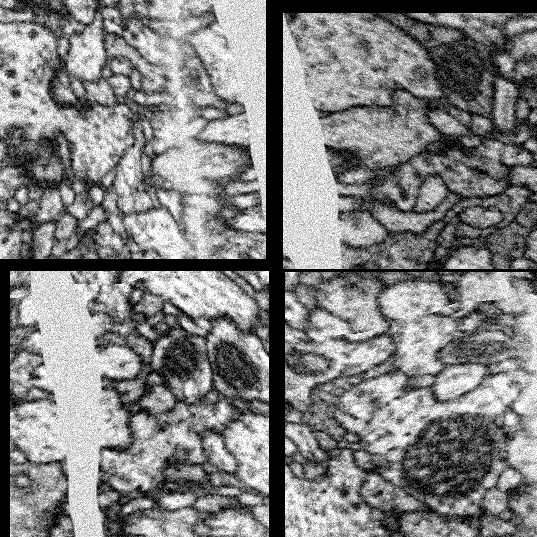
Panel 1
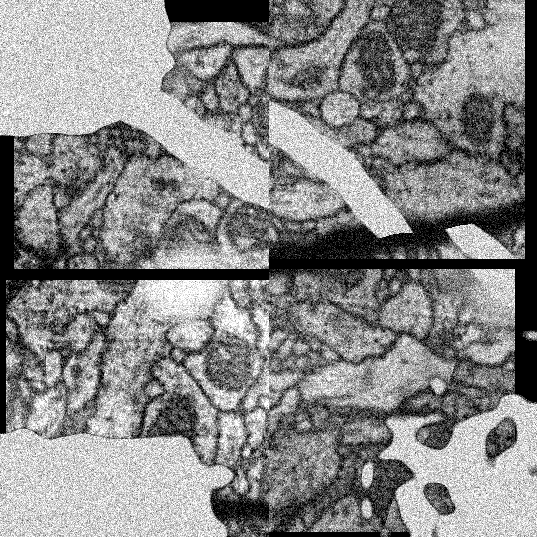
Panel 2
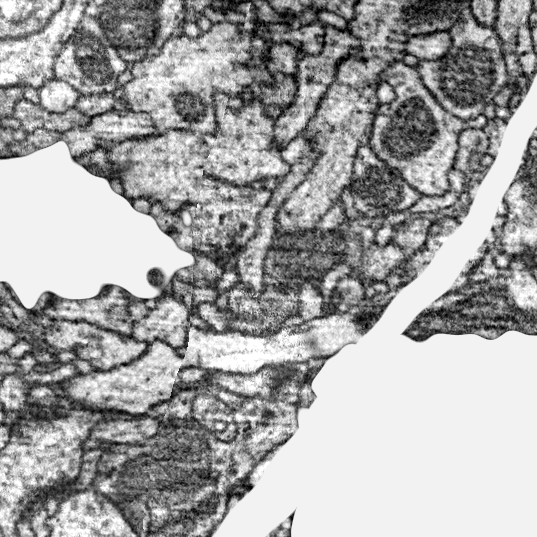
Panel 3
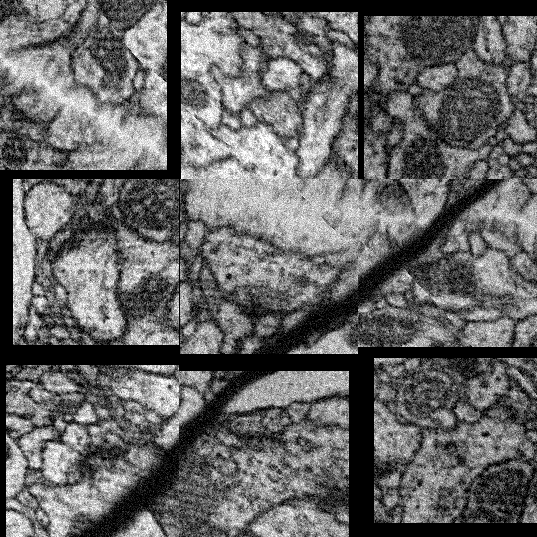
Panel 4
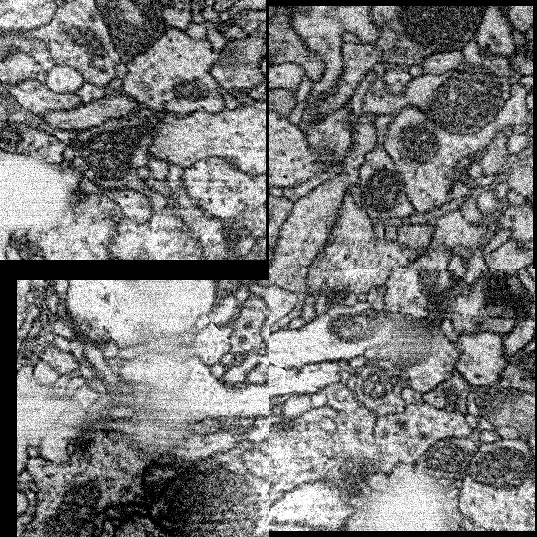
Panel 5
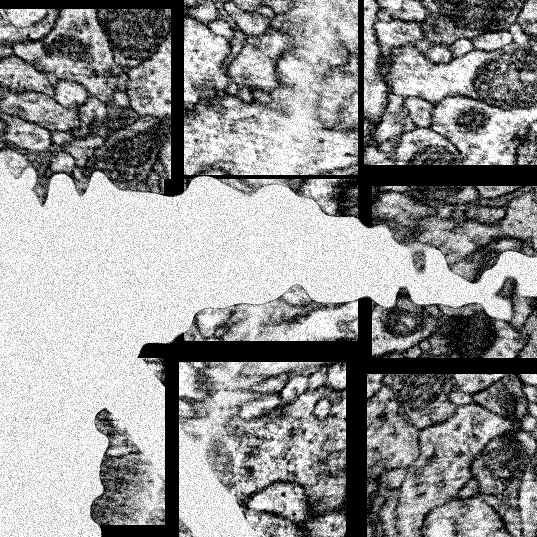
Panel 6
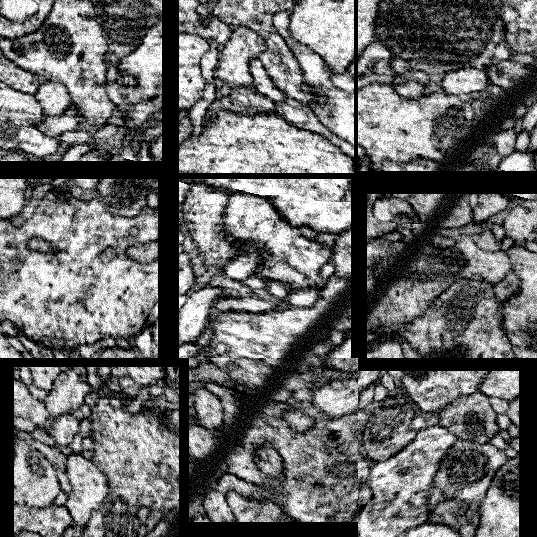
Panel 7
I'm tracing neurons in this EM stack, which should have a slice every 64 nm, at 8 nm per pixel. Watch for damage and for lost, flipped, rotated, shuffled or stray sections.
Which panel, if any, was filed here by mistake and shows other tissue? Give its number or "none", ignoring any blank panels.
1

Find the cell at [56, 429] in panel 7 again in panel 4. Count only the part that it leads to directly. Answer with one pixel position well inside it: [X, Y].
[77, 437]

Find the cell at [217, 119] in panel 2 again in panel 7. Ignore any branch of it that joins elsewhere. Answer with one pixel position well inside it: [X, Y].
[405, 476]

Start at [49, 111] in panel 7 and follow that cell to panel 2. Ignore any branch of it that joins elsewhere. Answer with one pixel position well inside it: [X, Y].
[337, 109]

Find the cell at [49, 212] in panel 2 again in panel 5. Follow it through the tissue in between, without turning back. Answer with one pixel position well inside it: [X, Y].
[319, 505]

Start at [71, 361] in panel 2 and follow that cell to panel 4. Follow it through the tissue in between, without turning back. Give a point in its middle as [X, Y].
[323, 118]

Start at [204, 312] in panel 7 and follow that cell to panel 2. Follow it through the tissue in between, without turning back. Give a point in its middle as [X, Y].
[412, 310]

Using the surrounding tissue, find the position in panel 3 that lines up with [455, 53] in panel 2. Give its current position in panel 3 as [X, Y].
[169, 55]

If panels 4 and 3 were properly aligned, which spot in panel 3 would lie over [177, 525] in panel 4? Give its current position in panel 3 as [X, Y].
[159, 500]

